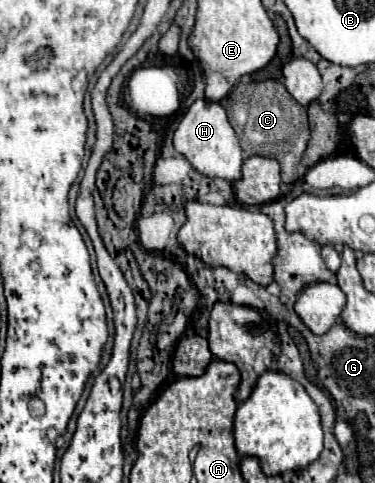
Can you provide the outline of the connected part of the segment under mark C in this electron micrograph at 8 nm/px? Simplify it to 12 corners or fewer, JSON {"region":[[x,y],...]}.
{"region":[[239,82],[225,106],[245,158],[293,184],[309,140],[281,82]]}

